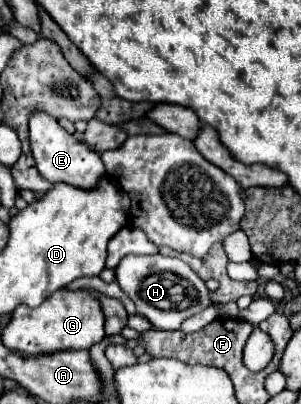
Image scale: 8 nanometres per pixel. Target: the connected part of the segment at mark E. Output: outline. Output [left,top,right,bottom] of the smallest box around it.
[30,111,106,189]

